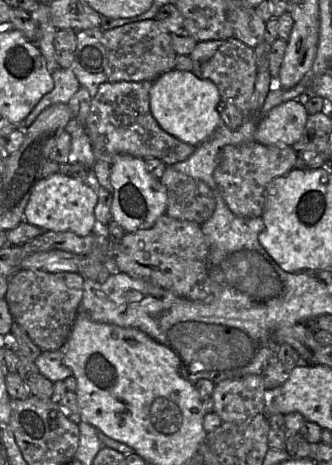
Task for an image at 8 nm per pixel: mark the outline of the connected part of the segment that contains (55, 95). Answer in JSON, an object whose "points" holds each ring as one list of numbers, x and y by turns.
{"points":[[71,68,57,69,51,73,51,76,54,81,53,90,42,97,19,128,25,130,30,127,41,112,52,105,59,103,68,104,81,87]]}

